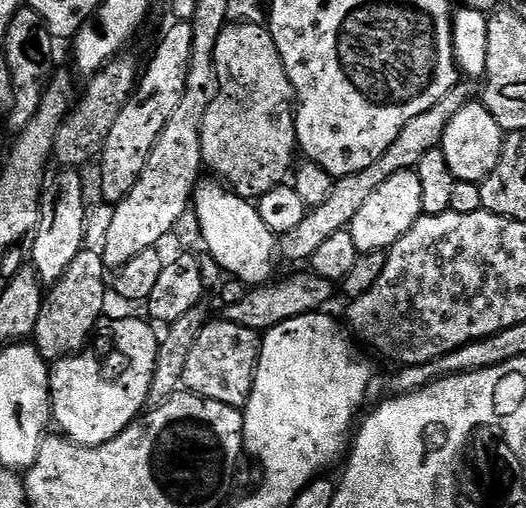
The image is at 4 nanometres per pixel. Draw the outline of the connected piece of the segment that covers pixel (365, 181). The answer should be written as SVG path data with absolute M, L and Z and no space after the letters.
M467 82L456 83L445 94L445 98L438 100L425 114L417 114L417 118L405 122L405 130L397 134L393 146L373 162L373 166L365 166L365 170L357 170L357 174L338 177L332 183L329 194L321 206L310 209L305 218L301 218L301 223L293 230L282 233L277 240L277 252L280 257L287 260L310 261L311 256L316 252L321 242L326 242L329 237L338 232L350 229L353 218L357 218L357 210L361 210L361 205L365 203L365 198L377 190L377 186L382 186L388 178L393 178L393 174L398 172L409 172L418 169L421 158L429 154L429 150L440 147L443 143L443 135L457 110L461 110L472 99L471 88Z

